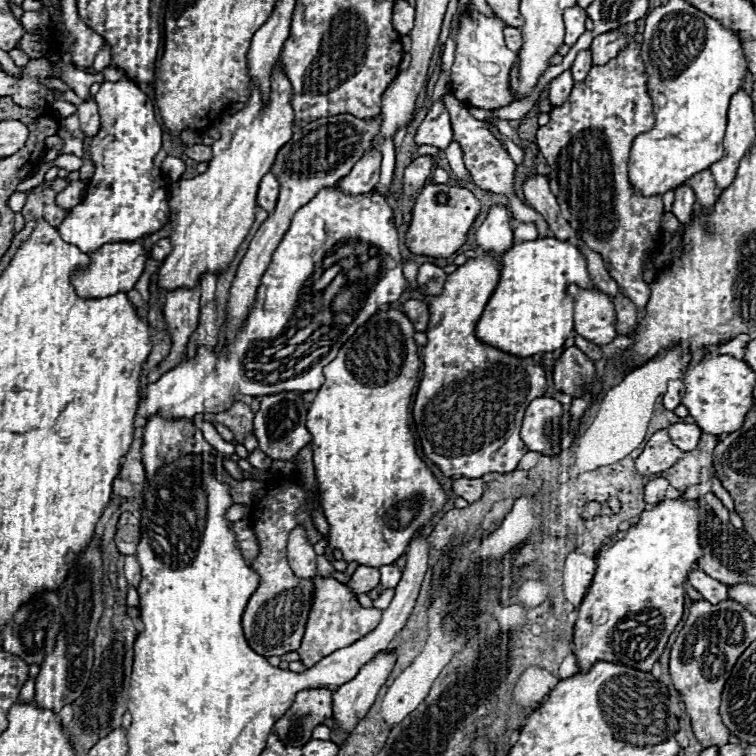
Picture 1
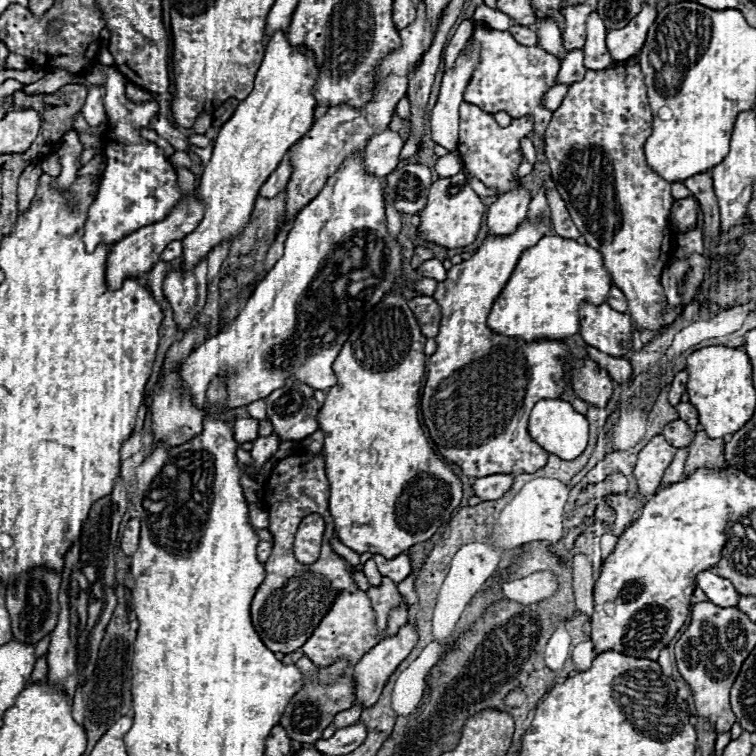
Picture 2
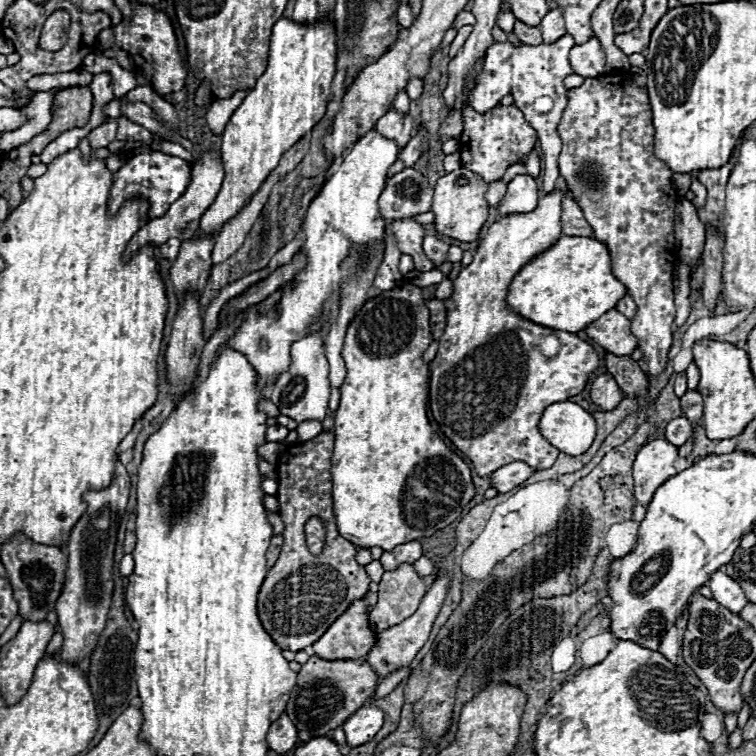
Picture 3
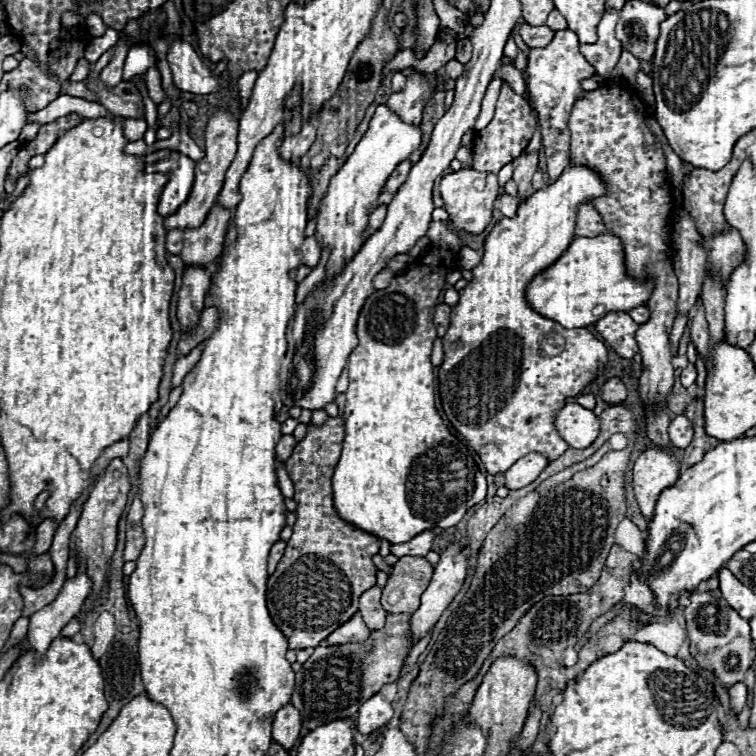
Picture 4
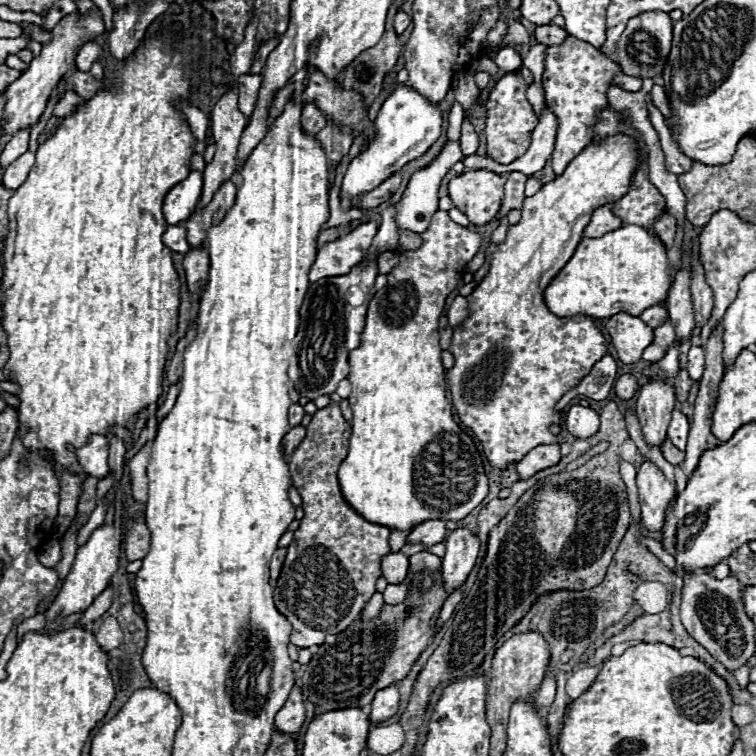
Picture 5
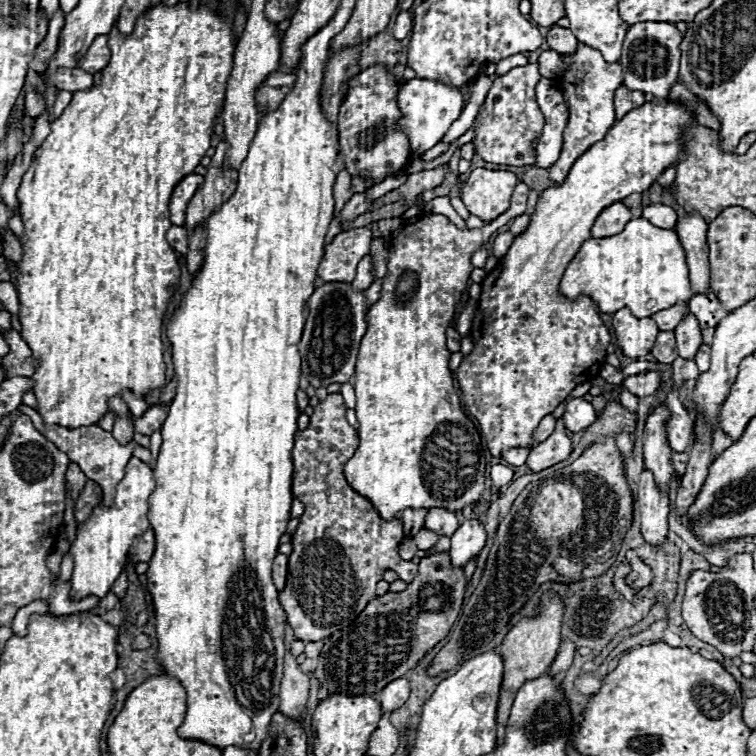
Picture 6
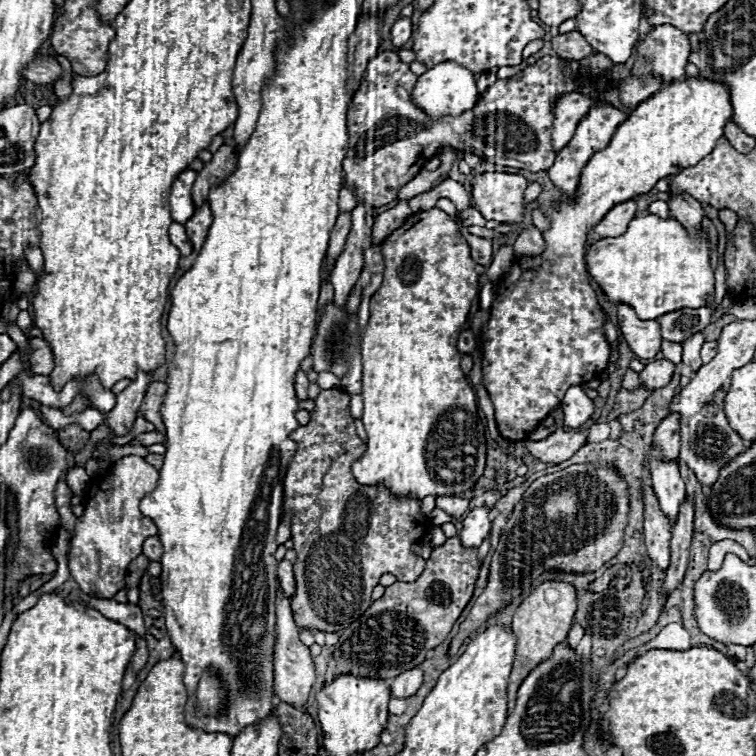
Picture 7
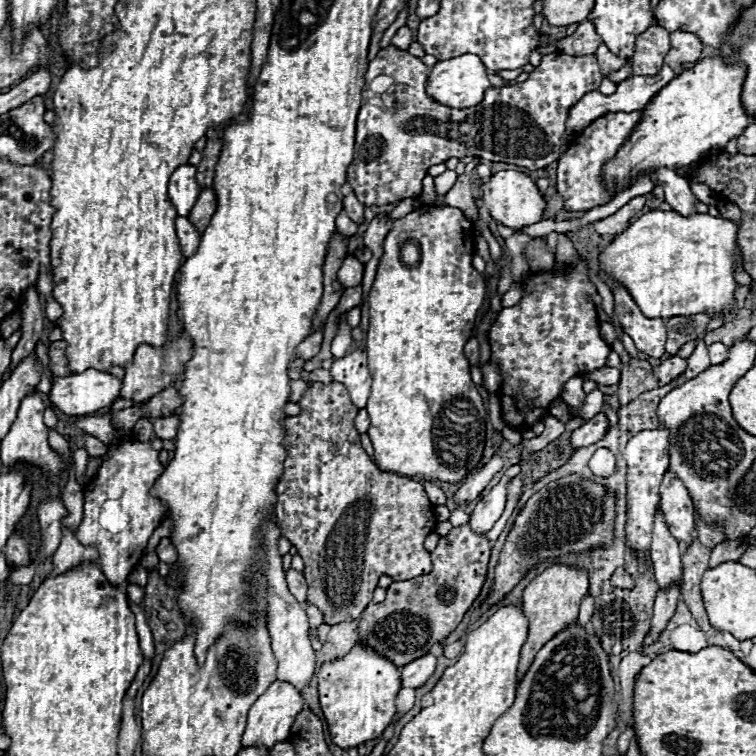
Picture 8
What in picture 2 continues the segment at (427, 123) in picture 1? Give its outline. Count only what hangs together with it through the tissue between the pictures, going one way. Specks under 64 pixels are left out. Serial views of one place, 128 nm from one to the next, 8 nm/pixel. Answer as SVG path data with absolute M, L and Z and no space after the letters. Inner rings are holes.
M468 42L456 60L456 66L444 74L440 96L430 116L430 138L450 152L458 148L458 106L462 104L464 88L468 86L476 64L478 52L472 42Z

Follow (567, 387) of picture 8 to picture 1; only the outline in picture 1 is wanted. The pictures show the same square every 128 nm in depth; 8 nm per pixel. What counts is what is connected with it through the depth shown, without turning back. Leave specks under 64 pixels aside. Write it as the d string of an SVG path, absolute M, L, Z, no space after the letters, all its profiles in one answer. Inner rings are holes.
M540 396L530 402L530 406L524 412L524 422L520 430L522 442L528 446L532 452L548 452L548 456L554 456L562 450L564 440L552 442L546 436L546 426L550 422L558 422L564 416L564 406L548 396Z

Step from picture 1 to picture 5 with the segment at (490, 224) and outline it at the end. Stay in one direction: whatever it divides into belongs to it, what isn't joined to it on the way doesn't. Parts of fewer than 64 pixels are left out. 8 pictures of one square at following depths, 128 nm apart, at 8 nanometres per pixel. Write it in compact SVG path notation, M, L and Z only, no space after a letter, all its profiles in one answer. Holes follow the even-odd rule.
M544 108L538 126L532 132L530 148L526 150L524 156L508 164L506 170L516 170L526 176L540 172L544 164L550 160L550 154L554 150L554 140L556 140L556 118L548 108Z

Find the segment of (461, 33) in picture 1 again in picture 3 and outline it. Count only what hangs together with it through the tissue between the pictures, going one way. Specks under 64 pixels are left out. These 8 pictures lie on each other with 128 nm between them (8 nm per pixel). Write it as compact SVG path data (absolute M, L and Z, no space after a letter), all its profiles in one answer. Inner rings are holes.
M562 36L560 40L556 40L554 44L540 44L540 46L528 46L528 44L518 44L514 46L512 42L494 42L488 50L486 50L486 58L484 58L484 68L478 74L478 82L470 94L470 106L476 112L488 112L494 106L498 106L498 102L502 100L502 96L512 94L514 96L514 106L524 114L524 118L532 124L532 128L538 132L538 140L544 152L544 184L542 184L542 194L550 194L554 190L554 182L558 178L558 154L562 148L562 142L556 134L556 126L562 118L562 112L566 108L566 90L562 86L564 78L572 74L572 66L568 62L568 52L574 46L572 36Z

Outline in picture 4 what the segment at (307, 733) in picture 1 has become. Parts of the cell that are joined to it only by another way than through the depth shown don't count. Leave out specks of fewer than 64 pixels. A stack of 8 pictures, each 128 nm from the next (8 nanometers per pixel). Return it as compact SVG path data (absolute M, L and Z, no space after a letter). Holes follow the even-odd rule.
M388 614L386 626L382 630L372 630L370 638L364 644L344 644L344 646L320 644L314 648L314 654L308 658L308 662L304 662L300 672L296 672L296 686L294 686L294 692L290 698L294 708L298 708L302 712L304 730L314 730L314 728L334 722L334 720L352 718L358 712L358 708L370 696L374 696L384 684L392 684L398 680L402 662L410 652L410 640L408 640L410 626L408 624L410 624L410 614Z

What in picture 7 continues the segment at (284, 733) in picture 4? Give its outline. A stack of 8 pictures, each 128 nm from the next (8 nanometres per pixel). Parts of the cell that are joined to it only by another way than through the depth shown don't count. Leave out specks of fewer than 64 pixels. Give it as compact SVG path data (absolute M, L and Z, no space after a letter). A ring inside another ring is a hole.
M278 596L276 600L276 630L278 630L278 638L276 638L276 648L274 648L274 690L282 702L298 708L308 700L310 688L316 680L316 672L314 672L314 662L310 658L310 650L298 638L300 630L294 624L290 600L282 596Z

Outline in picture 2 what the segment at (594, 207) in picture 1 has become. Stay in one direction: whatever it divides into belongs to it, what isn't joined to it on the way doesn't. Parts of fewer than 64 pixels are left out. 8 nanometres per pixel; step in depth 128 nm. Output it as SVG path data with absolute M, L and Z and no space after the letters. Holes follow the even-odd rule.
M638 54L624 60L624 62L616 62L612 66L608 66L606 70L588 70L584 80L576 82L570 86L568 94L564 96L562 104L558 110L554 110L552 114L552 120L544 132L544 154L546 154L546 160L548 160L548 166L550 166L550 172L552 172L552 180L556 184L556 190L560 192L568 212L570 212L570 218L572 222L576 224L576 228L580 230L580 234L584 236L586 244L590 244L592 248L598 248L602 252L602 258L604 258L604 268L610 272L612 276L612 282L624 292L626 300L628 300L628 314L632 316L632 324L636 330L662 330L666 324L664 324L664 310L666 310L666 296L664 296L664 290L660 286L660 272L662 268L666 266L668 258L670 258L670 242L672 242L672 232L670 232L670 226L668 226L668 218L670 218L670 208L672 208L672 196L670 196L670 182L662 180L660 176L656 176L648 166L646 166L646 160L644 160L644 142L646 138L652 134L652 112L650 112L650 106L648 106L648 96L646 96L646 86L644 86L644 74L640 70L640 64L638 64Z

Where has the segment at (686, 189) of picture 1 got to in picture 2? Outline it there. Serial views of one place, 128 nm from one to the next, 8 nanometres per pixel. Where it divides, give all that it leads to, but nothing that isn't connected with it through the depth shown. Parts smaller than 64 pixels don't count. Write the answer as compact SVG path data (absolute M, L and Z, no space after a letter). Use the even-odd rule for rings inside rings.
M688 196L688 198L674 202L670 218L676 224L676 228L684 234L684 232L688 232L690 226L696 226L696 214L698 214L698 204L692 196Z

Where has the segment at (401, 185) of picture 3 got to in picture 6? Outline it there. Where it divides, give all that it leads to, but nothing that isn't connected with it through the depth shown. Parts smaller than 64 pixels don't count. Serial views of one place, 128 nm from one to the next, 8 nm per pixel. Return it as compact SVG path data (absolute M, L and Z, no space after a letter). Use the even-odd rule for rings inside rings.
M368 228L340 232L330 244L326 244L316 276L324 282L352 282L358 262L370 254L370 242L372 232Z

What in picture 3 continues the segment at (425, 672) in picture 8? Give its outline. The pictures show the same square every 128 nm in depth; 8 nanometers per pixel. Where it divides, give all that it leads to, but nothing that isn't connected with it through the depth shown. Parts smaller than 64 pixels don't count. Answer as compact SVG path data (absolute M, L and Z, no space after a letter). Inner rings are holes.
M370 704L362 706L358 712L354 712L354 716L350 716L342 724L348 746L354 748L358 744L366 744L366 740L372 740L374 734L378 732L378 728L382 728L382 724L384 724L382 710L378 710Z

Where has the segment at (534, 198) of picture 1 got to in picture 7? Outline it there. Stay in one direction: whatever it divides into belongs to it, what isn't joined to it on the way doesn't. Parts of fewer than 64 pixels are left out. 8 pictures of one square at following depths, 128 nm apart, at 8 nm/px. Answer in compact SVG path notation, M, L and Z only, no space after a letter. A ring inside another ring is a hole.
M634 200L620 202L608 210L608 214L602 218L600 224L594 226L594 234L598 234L600 238L620 236L622 232L626 232L634 216L636 216L636 202Z

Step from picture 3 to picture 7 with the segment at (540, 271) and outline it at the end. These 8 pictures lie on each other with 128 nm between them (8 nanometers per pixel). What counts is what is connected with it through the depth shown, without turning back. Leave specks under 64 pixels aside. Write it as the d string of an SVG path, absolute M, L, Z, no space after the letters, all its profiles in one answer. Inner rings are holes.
M652 214L636 216L622 236L594 242L584 260L590 276L606 294L606 300L630 304L642 320L654 320L680 308L700 308L704 306L704 298L714 290L706 232L690 238L674 218L660 220Z

